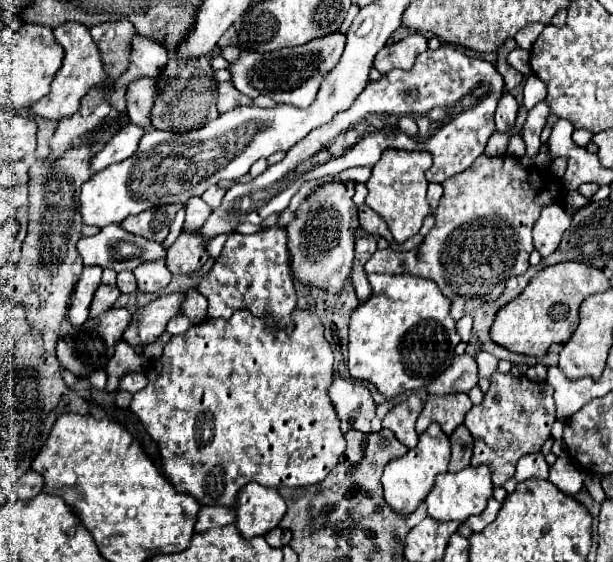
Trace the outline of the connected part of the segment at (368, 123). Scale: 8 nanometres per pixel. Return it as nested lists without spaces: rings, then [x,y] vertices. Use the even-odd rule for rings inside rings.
[[[442,45],[440,49],[424,51],[414,67],[410,71],[392,71],[384,75],[380,81],[370,81],[368,87],[356,97],[352,107],[348,111],[342,111],[336,115],[336,119],[324,127],[318,127],[318,131],[312,131],[308,137],[304,137],[296,147],[292,147],[286,157],[268,167],[262,175],[254,177],[250,183],[232,185],[224,201],[210,219],[206,221],[202,233],[198,233],[200,241],[208,245],[216,235],[234,231],[238,223],[250,221],[254,225],[260,225],[268,215],[282,213],[290,199],[298,193],[300,185],[312,179],[328,177],[342,173],[344,169],[356,167],[356,165],[368,165],[372,167],[384,149],[406,149],[406,151],[428,151],[434,159],[434,165],[426,171],[426,179],[432,183],[442,183],[448,177],[466,171],[476,157],[484,153],[488,137],[494,133],[494,111],[504,95],[504,79],[496,71],[496,67],[482,59],[472,59],[464,53],[460,53],[454,47]],[[434,109],[444,111],[448,121],[438,121],[434,127],[440,127],[430,133],[416,133],[406,135],[400,131],[398,121],[406,115],[420,119],[430,117]],[[348,129],[352,129],[354,139],[350,139],[348,145]],[[258,189],[272,189],[274,197],[268,199],[266,205],[252,209],[252,211],[238,211],[236,203]]]

